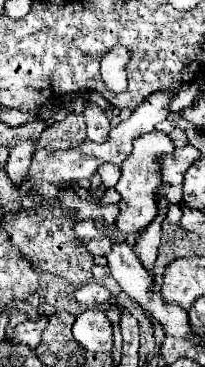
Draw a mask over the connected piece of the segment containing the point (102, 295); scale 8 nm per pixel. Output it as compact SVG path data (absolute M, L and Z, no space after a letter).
M84 284L74 292L74 296L80 304L84 304L88 308L98 308L98 306L108 302L110 292L100 284Z

